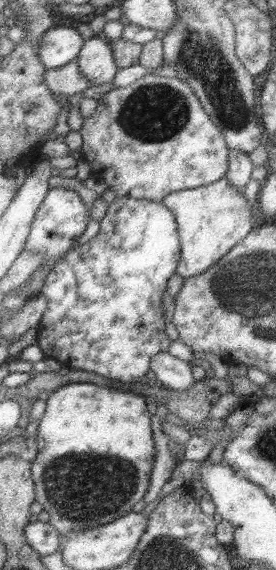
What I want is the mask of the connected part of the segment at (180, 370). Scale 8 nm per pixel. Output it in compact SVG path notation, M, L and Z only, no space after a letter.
M159 352L153 356L150 369L156 374L158 385L175 391L190 390L196 382L191 373L193 361L181 360L169 353Z

